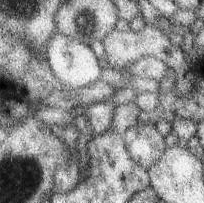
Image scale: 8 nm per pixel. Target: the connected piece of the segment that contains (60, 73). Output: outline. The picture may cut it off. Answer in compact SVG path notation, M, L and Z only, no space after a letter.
M56 32L47 46L47 61L67 91L90 86L102 76L98 56L81 40Z

